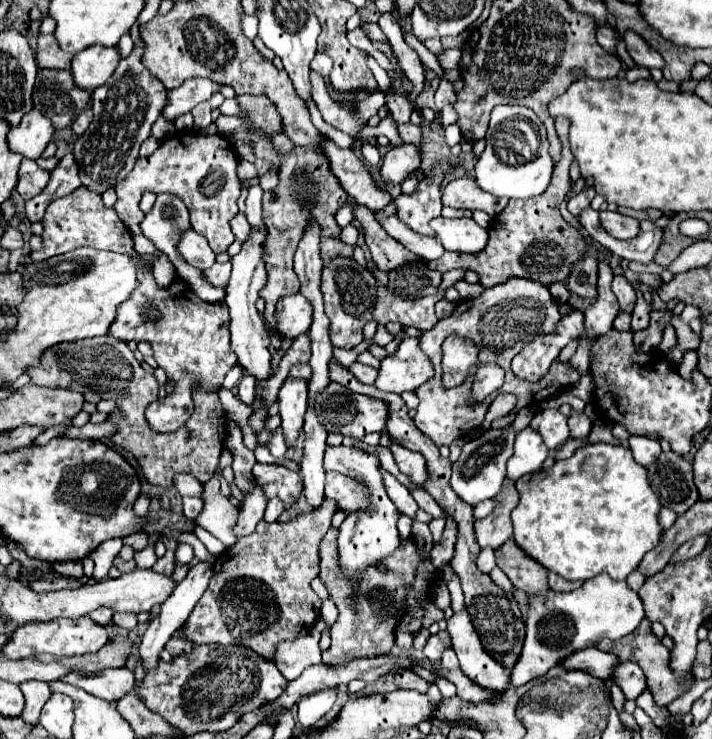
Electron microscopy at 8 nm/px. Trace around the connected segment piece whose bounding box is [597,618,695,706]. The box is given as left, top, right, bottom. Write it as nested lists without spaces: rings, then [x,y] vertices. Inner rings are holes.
[[[647,618],[639,624],[639,628],[635,628],[635,632],[631,632],[629,636],[623,636],[623,640],[601,640],[597,644],[597,648],[615,654],[621,660],[637,662],[645,670],[647,688],[651,690],[651,694],[653,694],[653,698],[655,698],[655,702],[659,706],[669,706],[669,702],[673,702],[675,698],[679,698],[681,694],[685,694],[693,686],[693,682],[695,682],[693,676],[689,676],[689,682],[679,682],[679,678],[675,676],[675,672],[671,672],[671,666],[669,666],[669,650],[651,632],[651,622]]]

